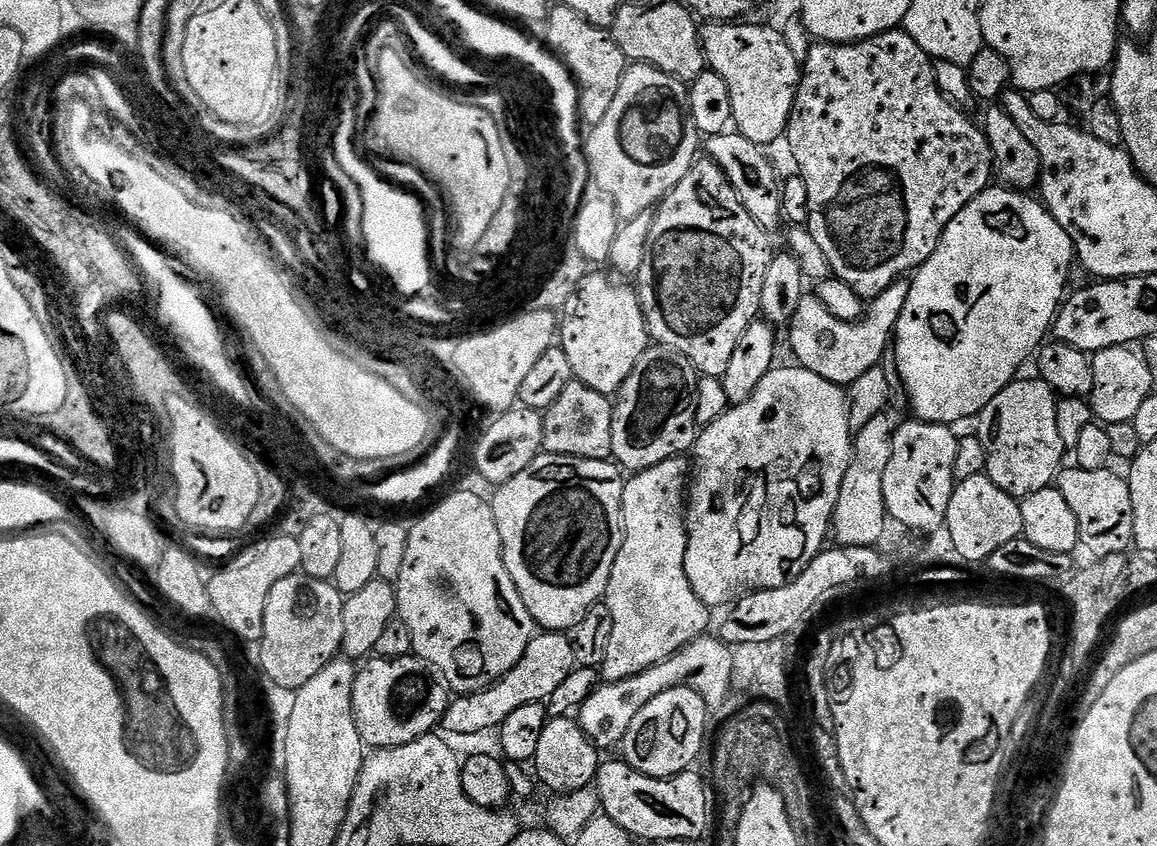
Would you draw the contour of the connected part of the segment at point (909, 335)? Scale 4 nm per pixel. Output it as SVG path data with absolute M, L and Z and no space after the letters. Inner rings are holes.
M989 186L974 202L970 202L958 215L946 226L942 238L938 242L938 250L930 254L930 258L924 265L916 269L911 277L910 298L906 298L906 306L902 306L902 314L896 323L894 333L894 352L896 348L896 372L908 391L908 400L912 403L911 415L918 420L925 420L931 424L946 424L956 426L959 420L968 420L979 417L980 411L994 397L1002 394L1007 384L1017 379L1020 367L1033 359L1034 353L1045 343L1044 335L1053 331L1056 314L1060 311L1061 304L1066 299L1064 287L1068 284L1068 271L1074 268L1074 249L1070 234L1066 234L1064 227L1053 218L1048 209L1035 195L1025 194L1020 190L1013 190L1007 186Z

